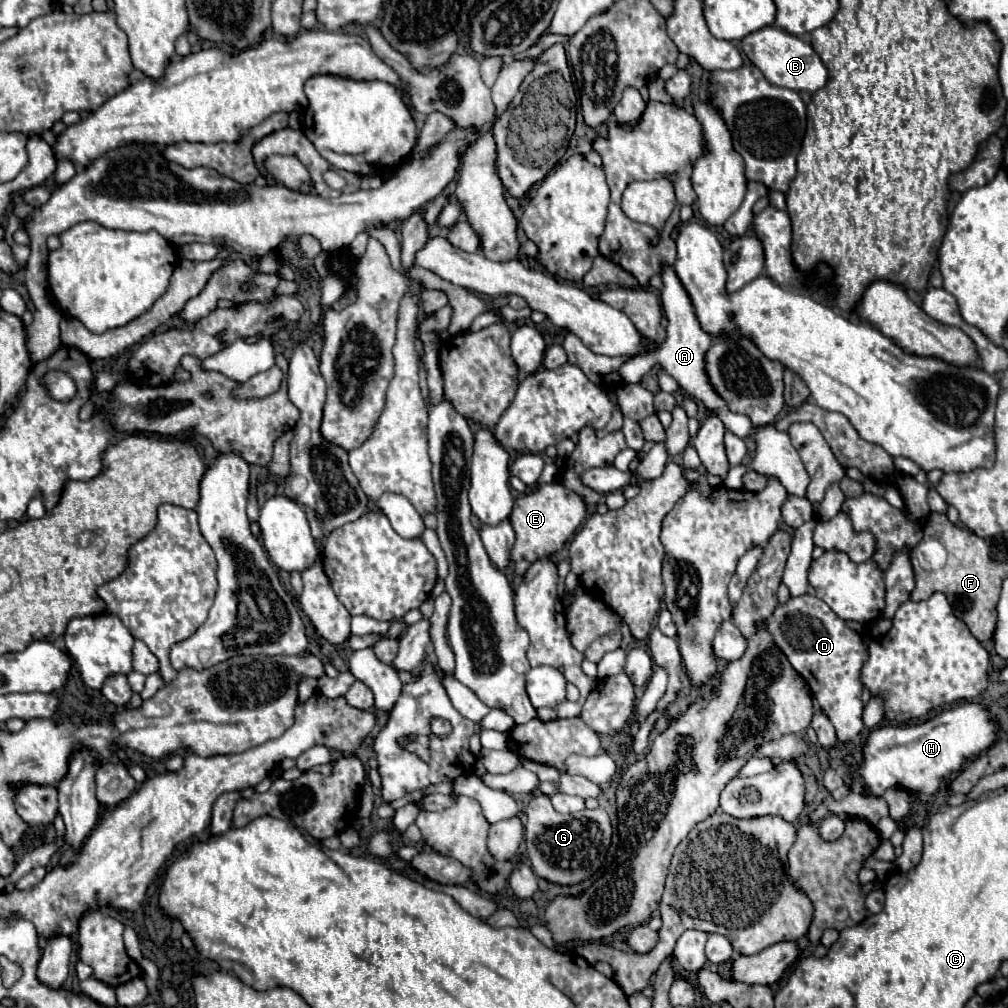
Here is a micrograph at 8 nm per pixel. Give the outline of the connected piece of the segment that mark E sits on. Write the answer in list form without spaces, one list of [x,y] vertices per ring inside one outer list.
[[[559,482],[543,484],[537,490],[527,490],[519,498],[515,498],[513,512],[509,520],[513,522],[513,530],[517,534],[515,546],[511,550],[511,562],[517,560],[529,560],[535,562],[537,558],[553,556],[563,548],[563,544],[573,536],[581,520],[585,518],[585,502],[581,502],[581,496],[573,490],[561,486]]]

